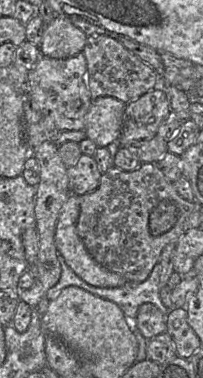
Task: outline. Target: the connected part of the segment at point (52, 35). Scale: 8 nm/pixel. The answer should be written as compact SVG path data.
M56 16L47 24L40 44L43 56L67 59L83 52L88 36L70 18Z

